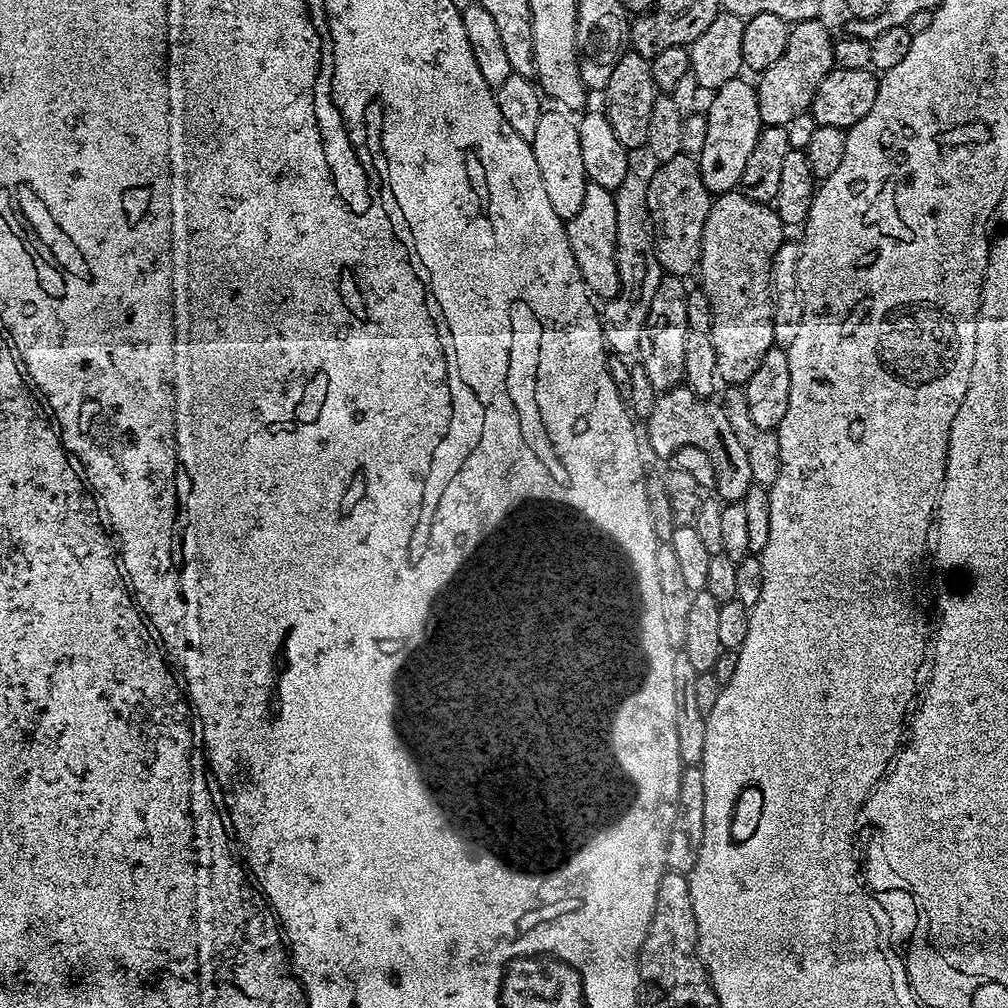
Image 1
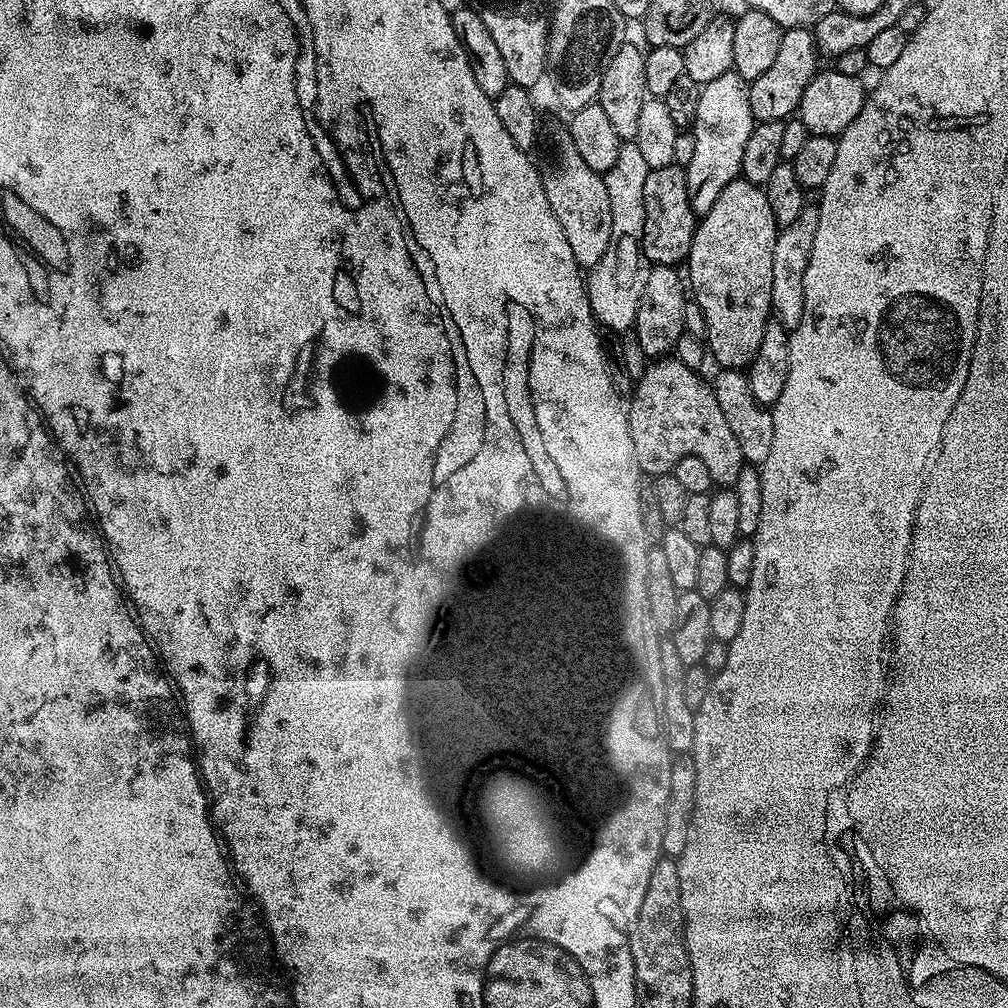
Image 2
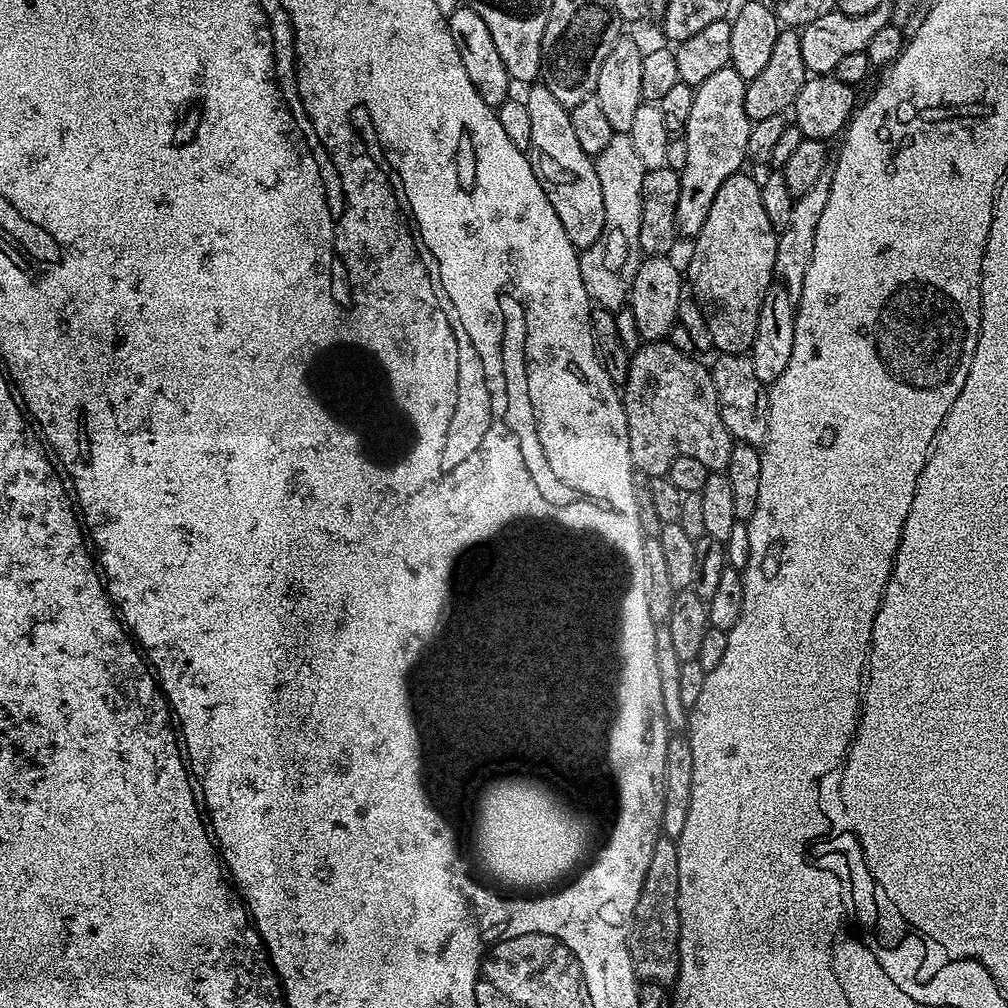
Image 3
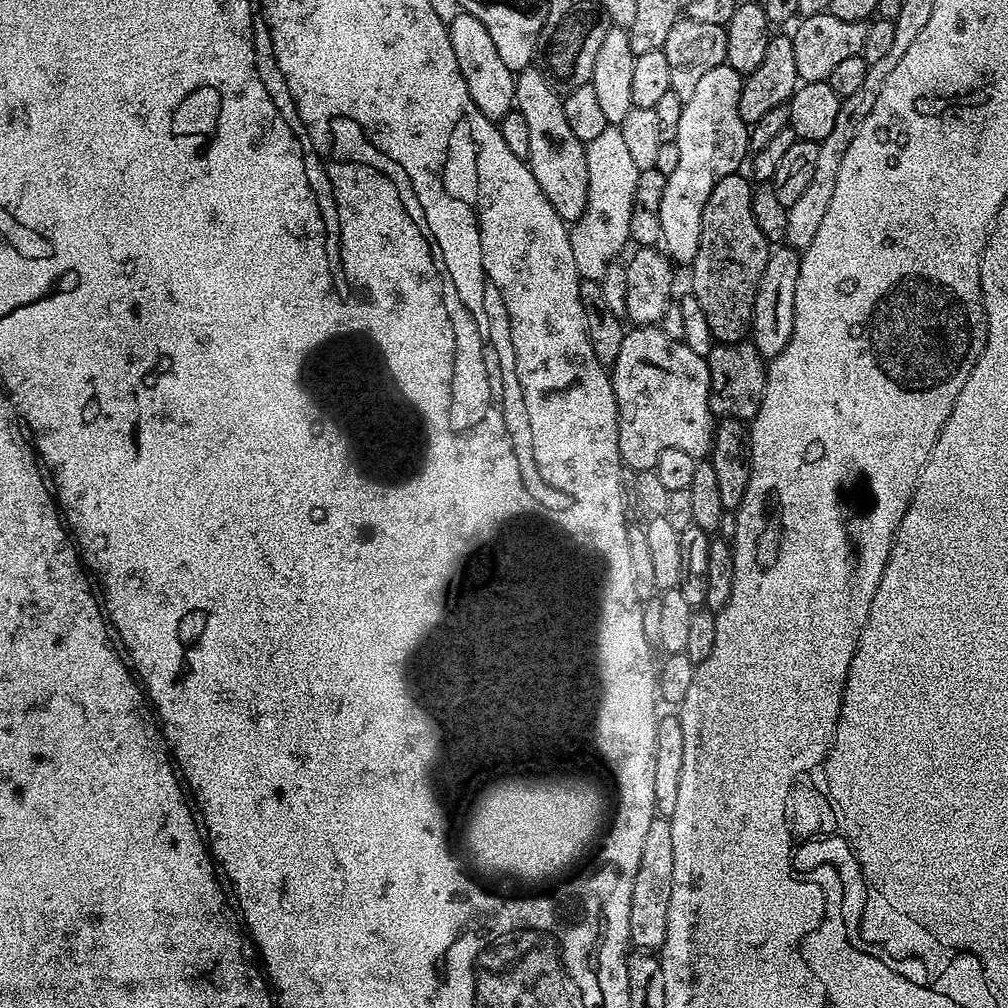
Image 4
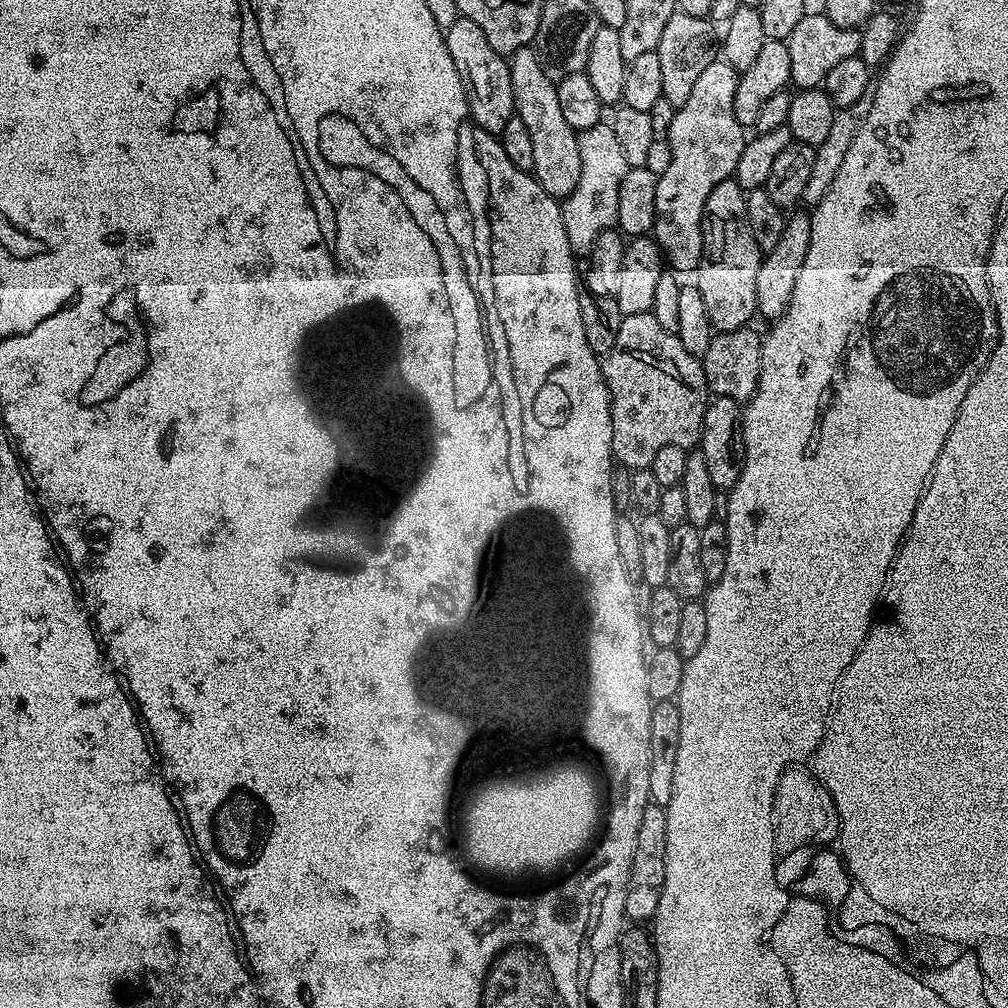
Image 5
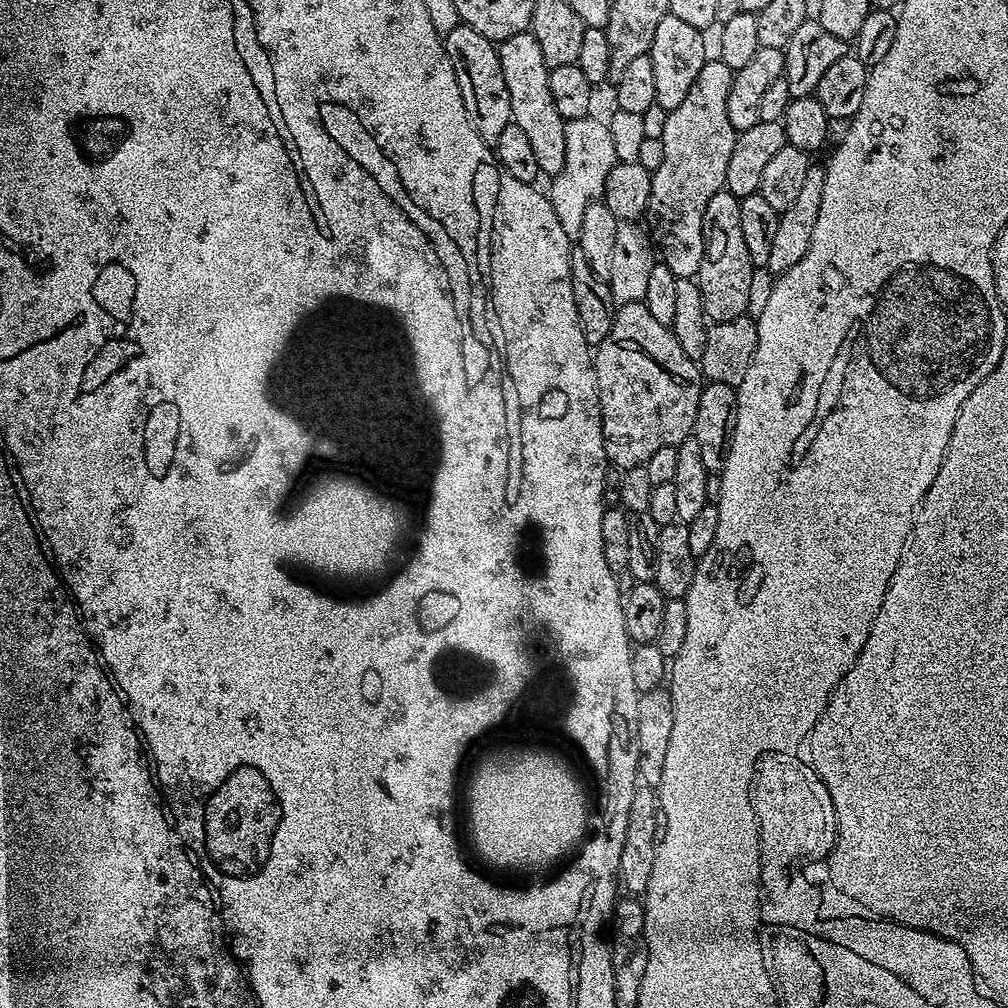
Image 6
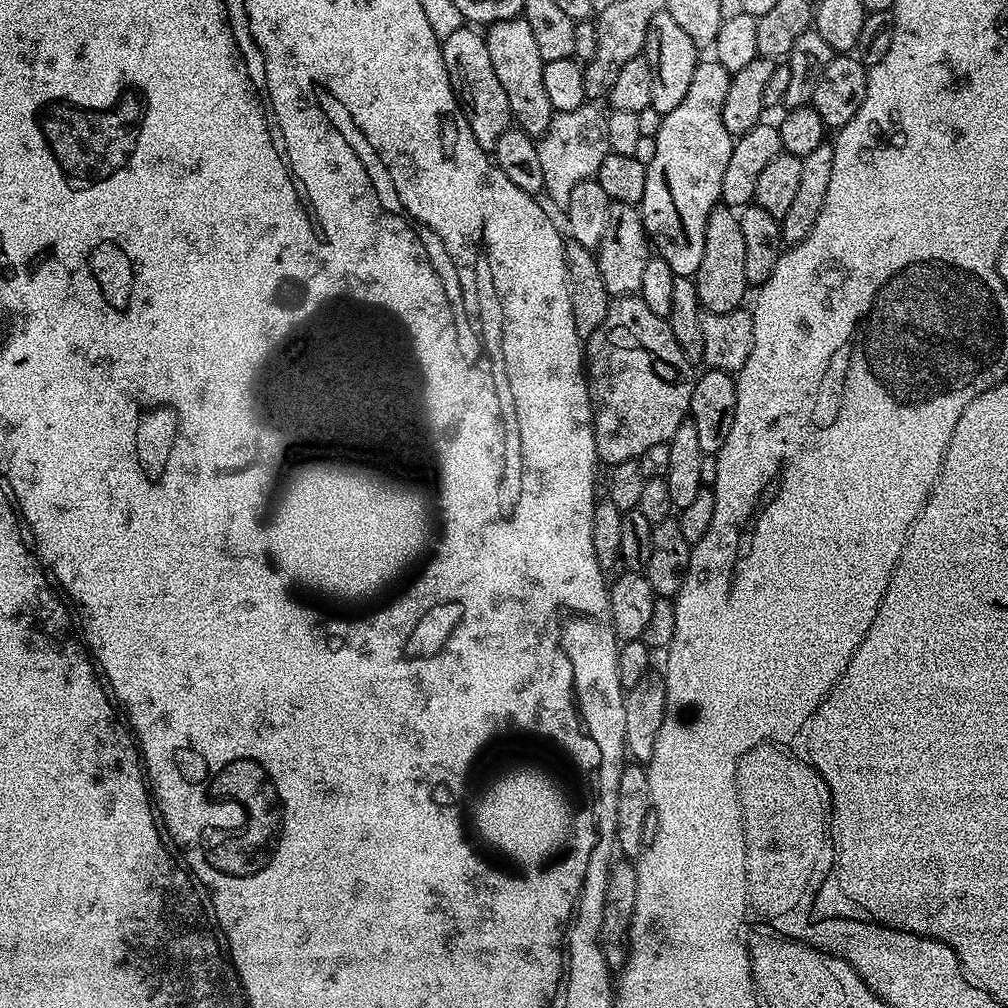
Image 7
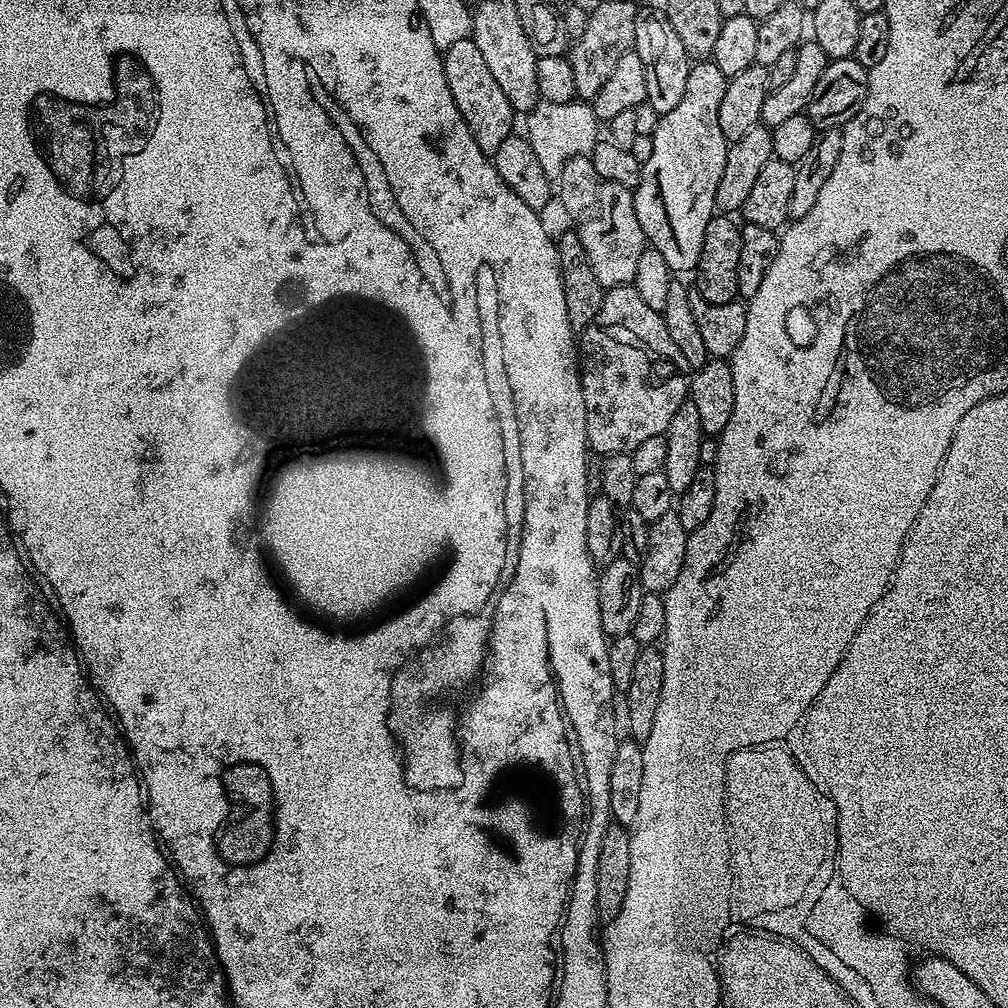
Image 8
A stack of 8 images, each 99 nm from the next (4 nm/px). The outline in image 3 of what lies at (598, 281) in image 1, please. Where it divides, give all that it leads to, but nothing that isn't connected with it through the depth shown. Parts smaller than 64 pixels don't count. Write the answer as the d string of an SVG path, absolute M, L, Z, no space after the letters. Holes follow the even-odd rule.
M533 83L527 92L528 96L525 95L523 101L530 114L531 151L537 152L552 167L537 167L536 177L542 190L546 190L546 198L550 198L550 206L554 206L554 214L558 214L570 242L578 250L583 250L596 242L604 229L602 186L598 182L596 161L582 150L578 137L574 135L569 109L550 94L545 84Z

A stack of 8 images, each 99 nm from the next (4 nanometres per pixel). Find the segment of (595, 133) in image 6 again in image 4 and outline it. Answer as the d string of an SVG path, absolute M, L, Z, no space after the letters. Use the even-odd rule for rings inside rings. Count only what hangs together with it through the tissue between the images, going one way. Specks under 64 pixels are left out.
M610 126L598 134L598 138L587 141L586 174L588 175L588 197L586 210L582 218L578 218L570 228L570 250L574 250L574 266L581 277L597 282L604 279L610 265L617 263L620 251L629 247L630 214L634 210L634 190L638 186L638 166L626 147L622 138L622 130L618 126Z

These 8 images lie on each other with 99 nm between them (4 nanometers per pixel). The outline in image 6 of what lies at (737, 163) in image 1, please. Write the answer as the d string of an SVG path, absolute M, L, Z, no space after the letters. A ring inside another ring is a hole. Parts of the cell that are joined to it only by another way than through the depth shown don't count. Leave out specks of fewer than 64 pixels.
M710 58L702 66L698 78L694 78L694 86L690 86L690 94L666 118L666 131L662 138L662 166L652 173L650 186L650 202L646 213L646 224L650 235L658 249L659 259L678 278L692 278L699 273L700 263L704 257L704 231L702 230L702 214L706 210L706 202L714 198L724 188L726 166L730 163L730 153L734 150L734 142L738 133L730 126L730 117L726 114L726 98L730 94L730 82L733 69L726 66L718 58Z

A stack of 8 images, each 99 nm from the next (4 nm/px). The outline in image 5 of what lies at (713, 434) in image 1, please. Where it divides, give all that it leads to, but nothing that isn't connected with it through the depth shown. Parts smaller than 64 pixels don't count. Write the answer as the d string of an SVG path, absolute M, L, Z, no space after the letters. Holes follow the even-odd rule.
M651 312L623 317L618 326L618 338L614 338L614 346L654 352L658 356L670 358L672 364L676 364L676 400L666 404L668 408L664 412L640 412L630 416L626 404L628 400L624 398L630 394L620 394L620 378L610 378L610 382L606 382L612 403L612 454L615 463L625 464L628 470L647 468L654 462L654 454L658 454L662 446L695 449L700 442L702 418L710 399L703 363L692 356L686 346L682 346L675 332L665 330Z

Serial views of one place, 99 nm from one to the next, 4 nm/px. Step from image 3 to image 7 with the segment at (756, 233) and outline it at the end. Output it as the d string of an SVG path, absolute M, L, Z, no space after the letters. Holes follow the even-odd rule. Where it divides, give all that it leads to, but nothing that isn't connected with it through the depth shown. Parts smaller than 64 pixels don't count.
M717 206L710 210L710 218L706 218L702 262L694 279L700 306L705 312L726 314L745 303L744 291L750 288L746 278L746 241L742 239L739 215L733 209Z

